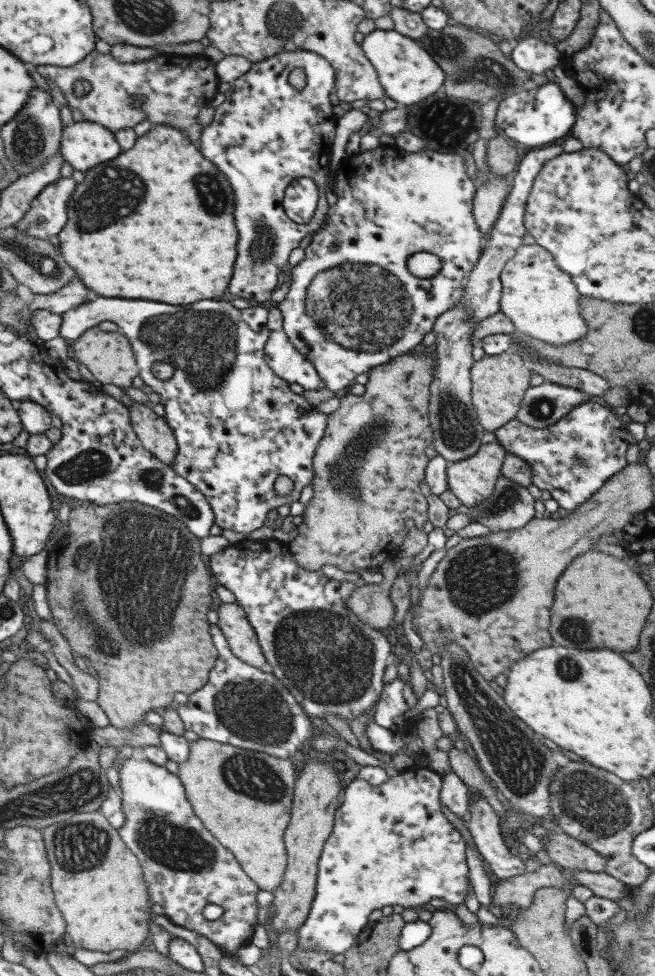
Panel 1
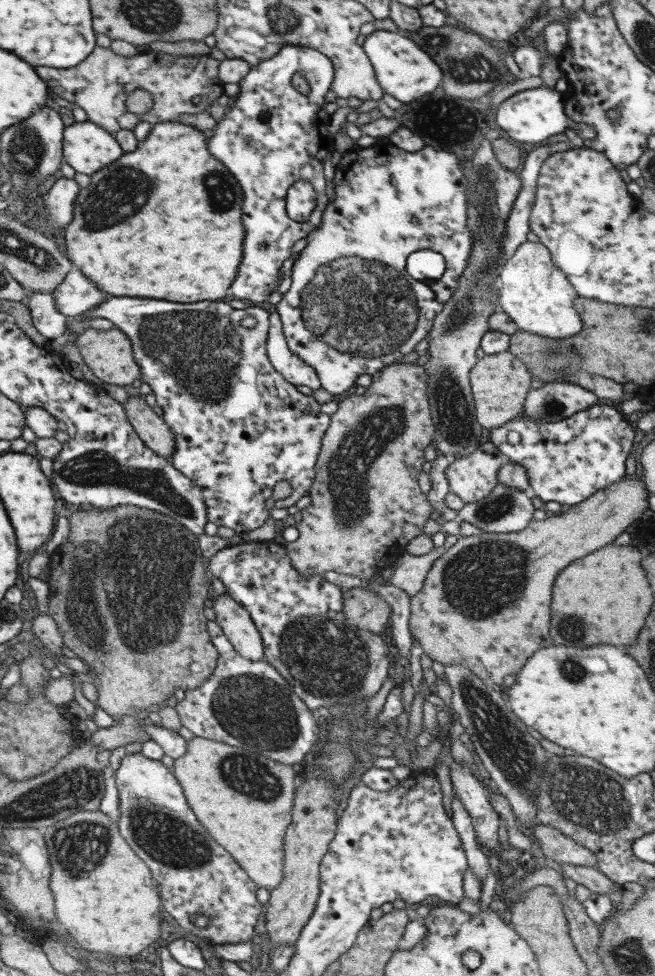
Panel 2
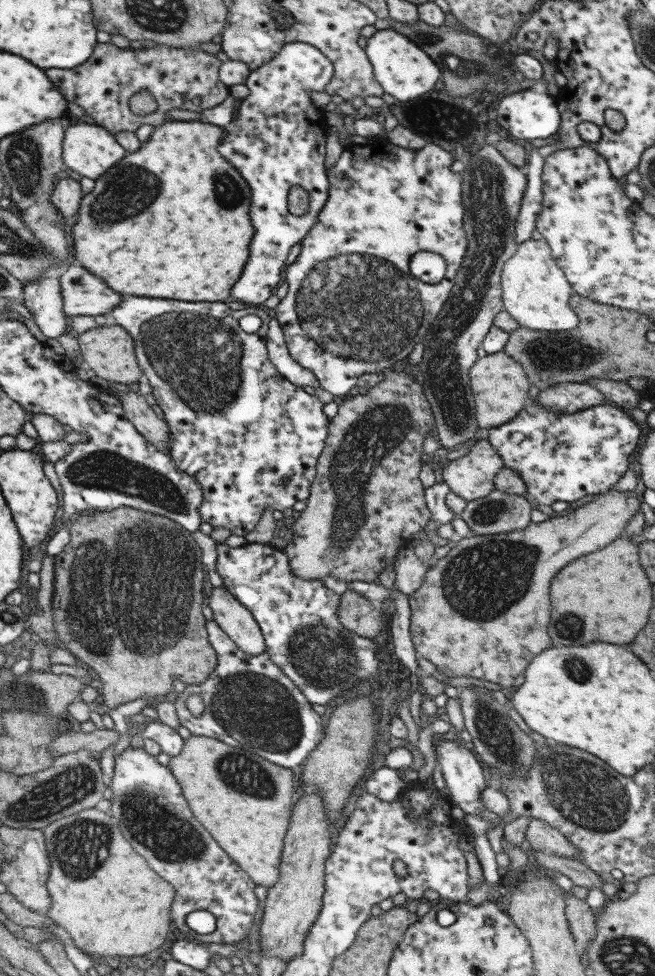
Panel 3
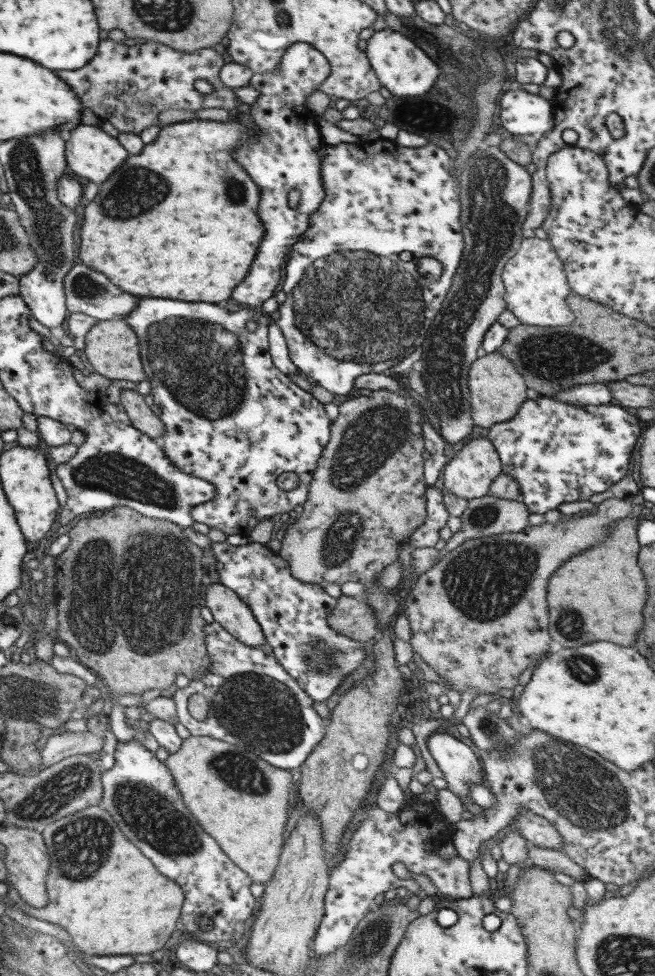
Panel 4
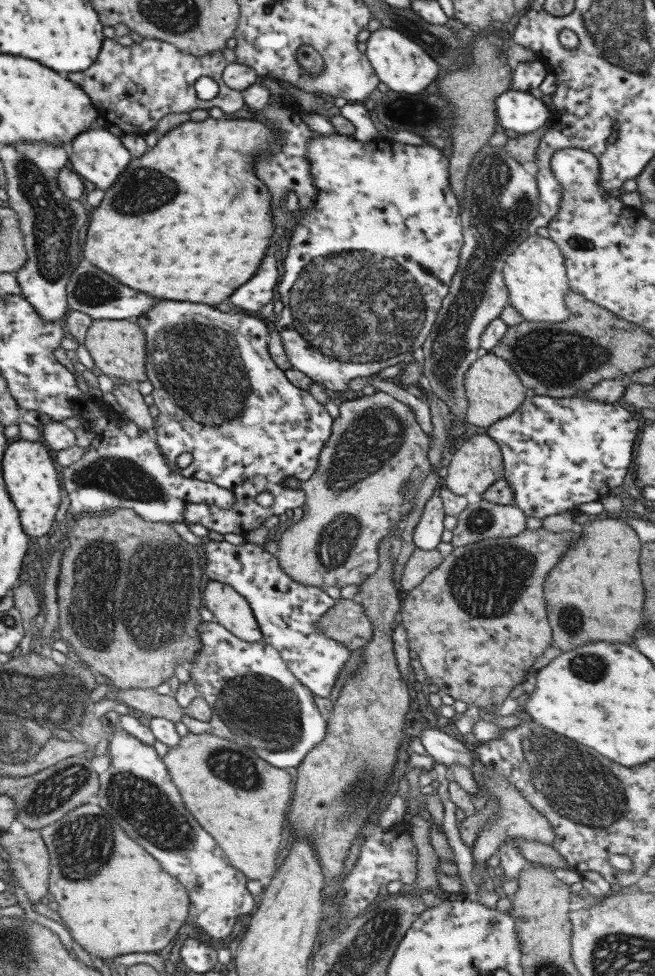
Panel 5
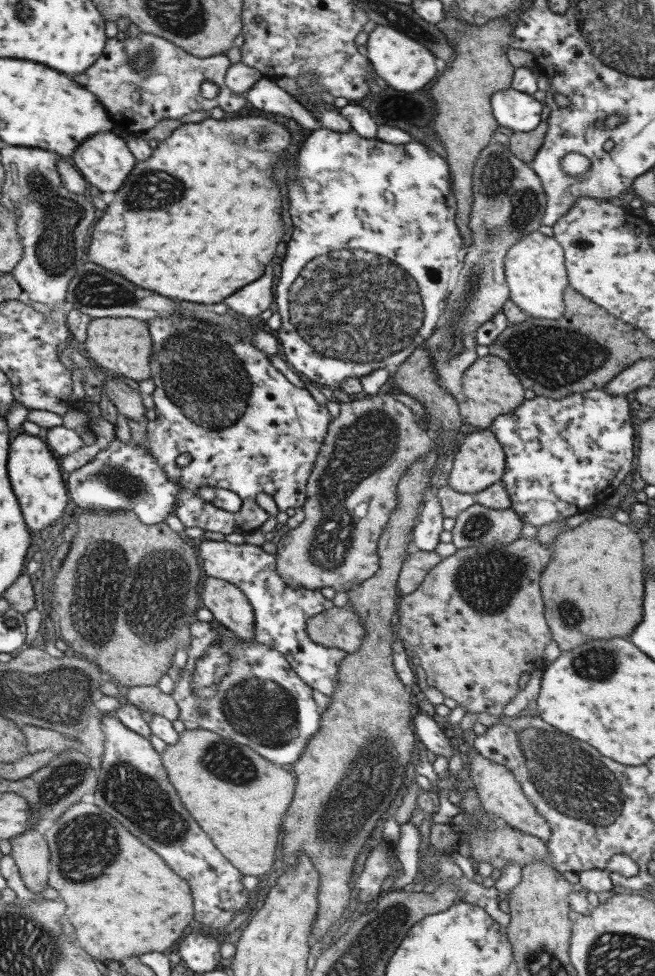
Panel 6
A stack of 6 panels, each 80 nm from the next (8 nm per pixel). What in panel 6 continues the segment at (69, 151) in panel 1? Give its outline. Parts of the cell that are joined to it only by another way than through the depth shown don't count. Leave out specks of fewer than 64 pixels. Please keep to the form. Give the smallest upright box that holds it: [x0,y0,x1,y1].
[69,134,135,192]

